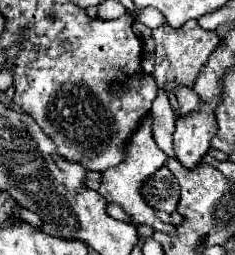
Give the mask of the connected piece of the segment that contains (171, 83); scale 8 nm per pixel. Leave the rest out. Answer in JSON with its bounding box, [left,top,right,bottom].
[153,20,219,94]

